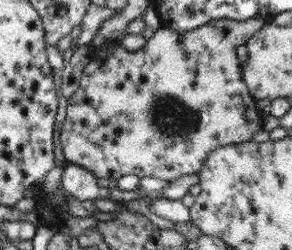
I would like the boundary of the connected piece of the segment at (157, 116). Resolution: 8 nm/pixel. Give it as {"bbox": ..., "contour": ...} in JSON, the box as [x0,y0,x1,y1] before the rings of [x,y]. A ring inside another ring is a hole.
{"bbox":[60,16,267,182],"contour":[[[261,16],[249,20],[220,19],[192,29],[191,31],[177,32],[161,27],[145,43],[139,51],[127,51],[122,45],[111,47],[105,43],[100,61],[89,61],[81,73],[79,87],[73,91],[68,99],[65,122],[60,134],[62,151],[66,162],[81,165],[93,172],[98,178],[105,177],[119,180],[123,175],[137,175],[139,178],[153,176],[170,182],[187,174],[198,174],[203,162],[211,152],[229,144],[239,144],[251,140],[254,134],[263,131],[263,116],[256,106],[256,99],[250,94],[243,74],[241,62],[237,58],[237,47],[245,45],[249,37],[253,37],[267,21]]]}

